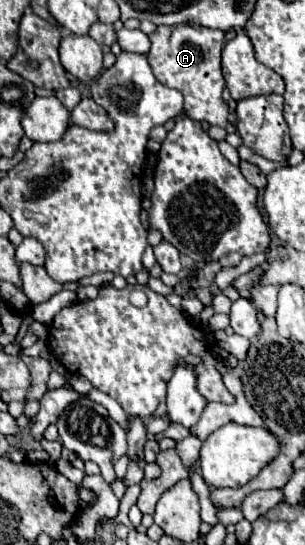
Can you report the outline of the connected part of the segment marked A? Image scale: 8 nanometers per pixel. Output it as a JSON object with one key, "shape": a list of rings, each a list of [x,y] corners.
{"shape":[[[191,24],[157,26],[157,30],[149,38],[151,50],[147,58],[153,68],[153,74],[165,86],[183,92],[187,116],[199,122],[207,120],[209,124],[225,126],[229,108],[221,100],[221,92],[225,90],[225,80],[221,74],[221,50],[225,46],[223,30],[211,30]]]}

